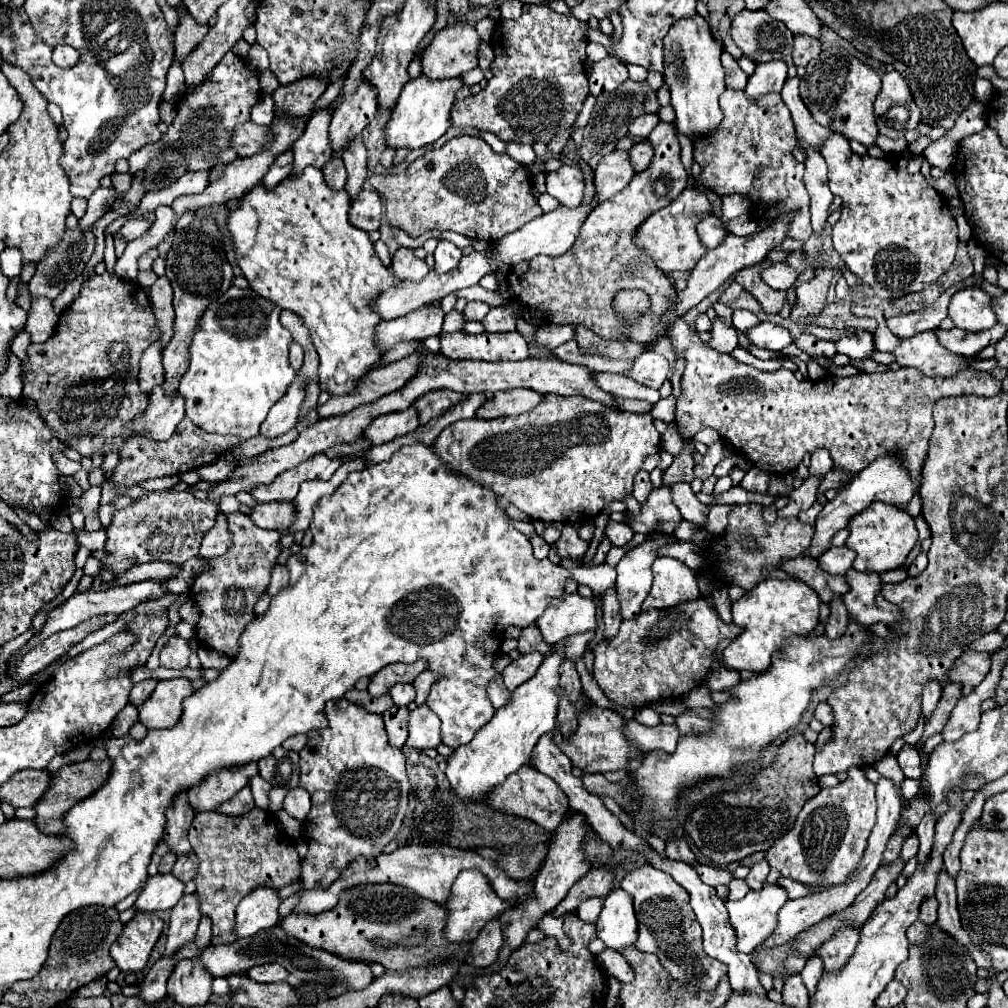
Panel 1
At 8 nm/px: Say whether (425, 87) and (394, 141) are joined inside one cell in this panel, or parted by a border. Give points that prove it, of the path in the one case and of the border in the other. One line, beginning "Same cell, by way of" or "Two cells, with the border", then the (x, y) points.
Same cell, by way of (406, 114)

